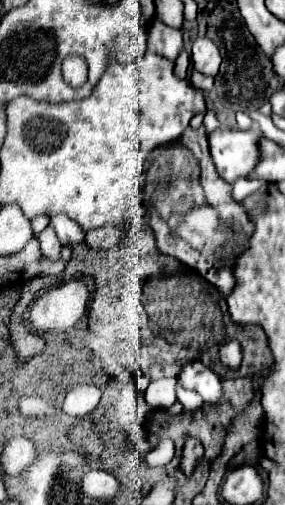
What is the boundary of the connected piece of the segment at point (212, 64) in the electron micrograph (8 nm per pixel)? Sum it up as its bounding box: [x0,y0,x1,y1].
[192,37,222,77]

